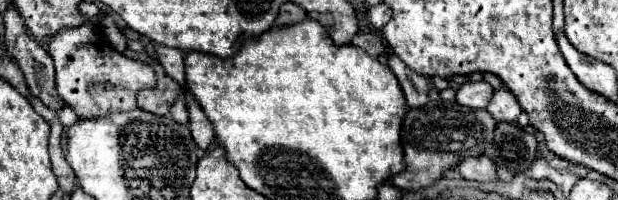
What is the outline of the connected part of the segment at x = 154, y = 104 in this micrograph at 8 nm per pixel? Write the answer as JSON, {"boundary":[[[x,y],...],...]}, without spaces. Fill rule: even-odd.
{"boundary":[[[158,63],[154,71],[156,71],[156,87],[150,91],[138,93],[138,107],[154,115],[166,115],[172,103],[176,101],[176,95],[182,93],[182,87],[174,83],[174,79],[170,79]]]}

